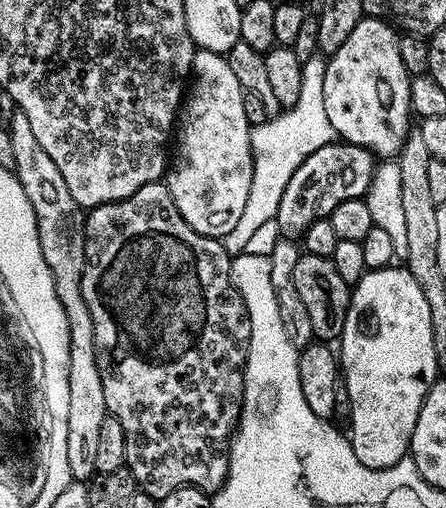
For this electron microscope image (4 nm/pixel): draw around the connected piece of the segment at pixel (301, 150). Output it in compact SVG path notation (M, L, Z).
M317 56L302 63L302 88L300 98L267 122L250 129L252 145L252 179L250 193L246 196L246 205L238 224L223 236L224 250L230 256L243 254L252 246L256 233L264 225L275 223L278 204L282 204L282 192L286 192L286 184L290 184L290 176L320 146L329 146L337 141L336 130L326 117L326 100L322 96L322 80L324 79L323 57Z

